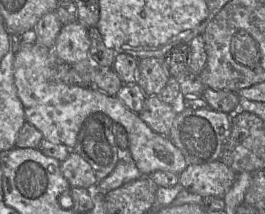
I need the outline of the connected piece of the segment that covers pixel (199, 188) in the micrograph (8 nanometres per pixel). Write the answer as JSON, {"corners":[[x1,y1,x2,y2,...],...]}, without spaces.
{"corners":[[217,160,205,164,188,164,179,177,183,189,202,197,223,198,231,188,236,173,223,162]]}

